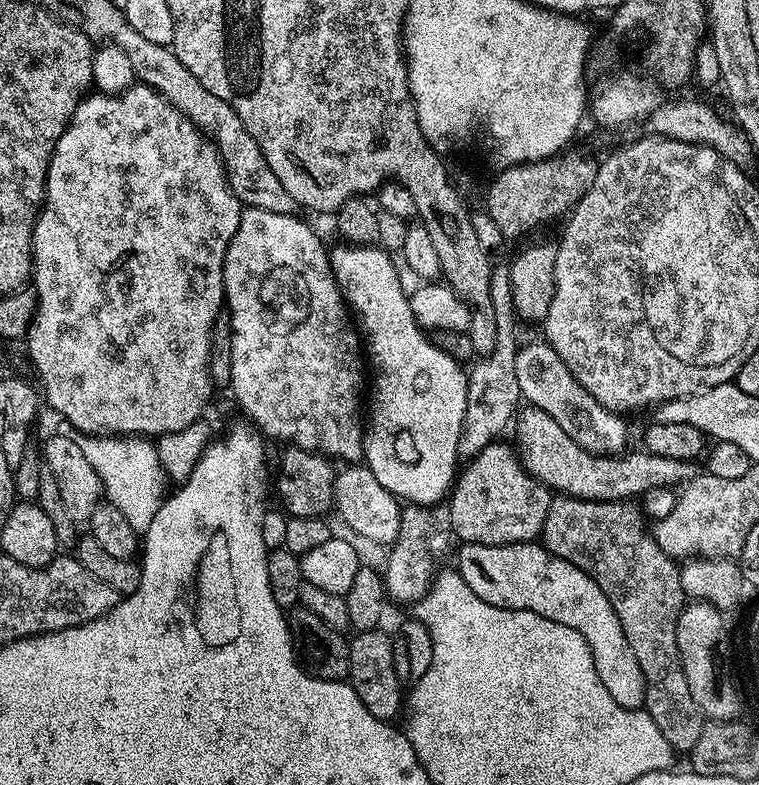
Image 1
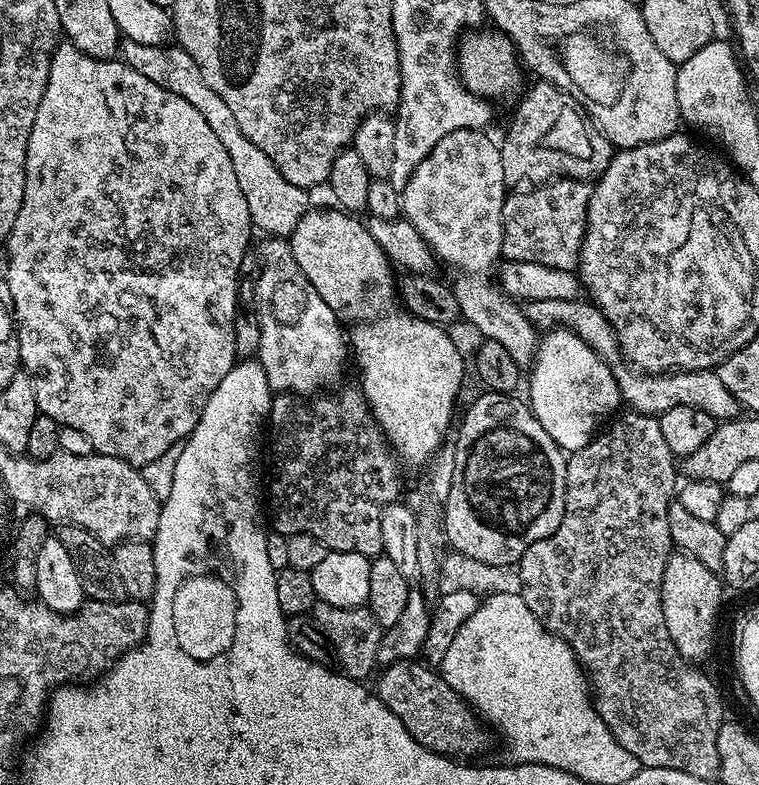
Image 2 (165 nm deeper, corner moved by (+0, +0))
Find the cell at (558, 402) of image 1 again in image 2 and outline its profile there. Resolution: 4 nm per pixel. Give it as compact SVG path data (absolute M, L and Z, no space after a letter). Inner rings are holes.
M463 128L454 130L454 134L446 134L422 162L414 170L414 174L404 183L400 193L400 206L403 219L408 220L422 234L422 238L436 255L437 261L453 264L464 273L451 285L450 291L457 296L460 315L468 319L484 340L502 342L506 346L506 354L514 360L521 370L531 365L538 344L538 330L524 317L521 307L511 296L505 294L499 283L488 281L488 275L493 275L498 261L501 259L502 246L502 206L506 195L506 185L502 174L502 158L500 145L488 137L487 131L479 128Z

